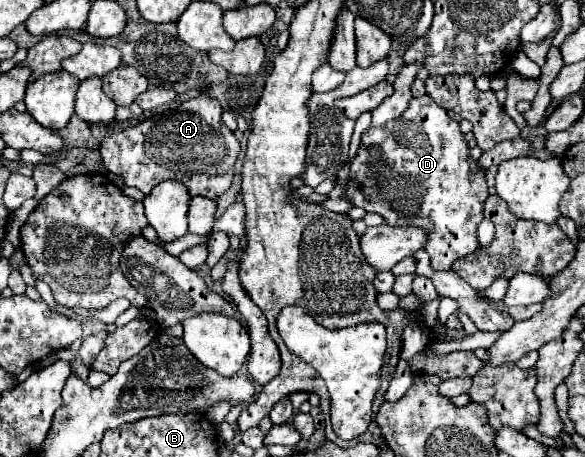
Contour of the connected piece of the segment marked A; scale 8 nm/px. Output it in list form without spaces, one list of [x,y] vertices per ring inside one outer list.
[[[199,94],[169,112],[153,114],[137,126],[105,136],[99,152],[111,174],[121,176],[125,186],[139,188],[143,194],[149,194],[159,182],[175,180],[185,184],[191,196],[215,200],[231,186],[239,142],[221,120],[219,100]]]

